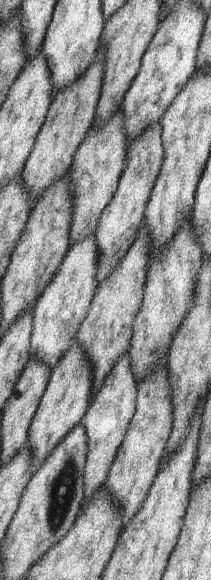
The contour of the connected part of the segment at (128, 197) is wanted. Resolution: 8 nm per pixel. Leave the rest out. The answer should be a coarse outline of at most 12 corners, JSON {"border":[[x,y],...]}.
{"border":[[161,122],[130,145],[95,232],[98,286],[144,224],[165,161]]}

